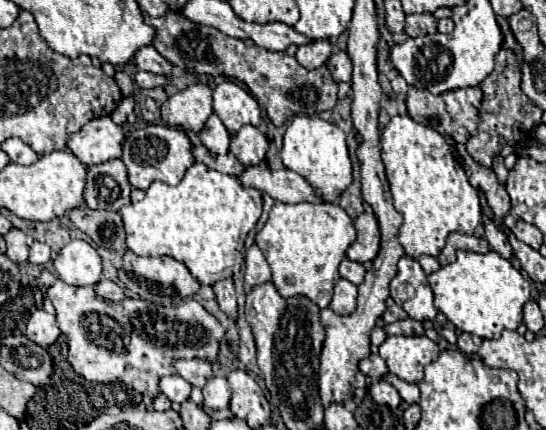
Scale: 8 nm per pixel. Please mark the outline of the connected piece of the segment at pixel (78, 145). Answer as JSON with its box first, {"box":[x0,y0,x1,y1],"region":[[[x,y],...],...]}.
{"box":[67,117,123,167],"region":[[[97,117],[67,137],[67,149],[87,167],[121,157],[123,131],[111,117]]]}

